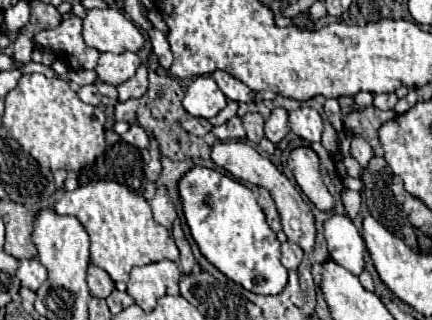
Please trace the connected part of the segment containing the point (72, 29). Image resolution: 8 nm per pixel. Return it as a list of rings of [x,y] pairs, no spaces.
[[[69,16],[55,30],[41,30],[35,36],[35,44],[49,48],[59,60],[65,60],[67,66],[75,70],[93,70],[99,60],[99,50],[85,44],[81,38],[81,24],[81,18]]]

